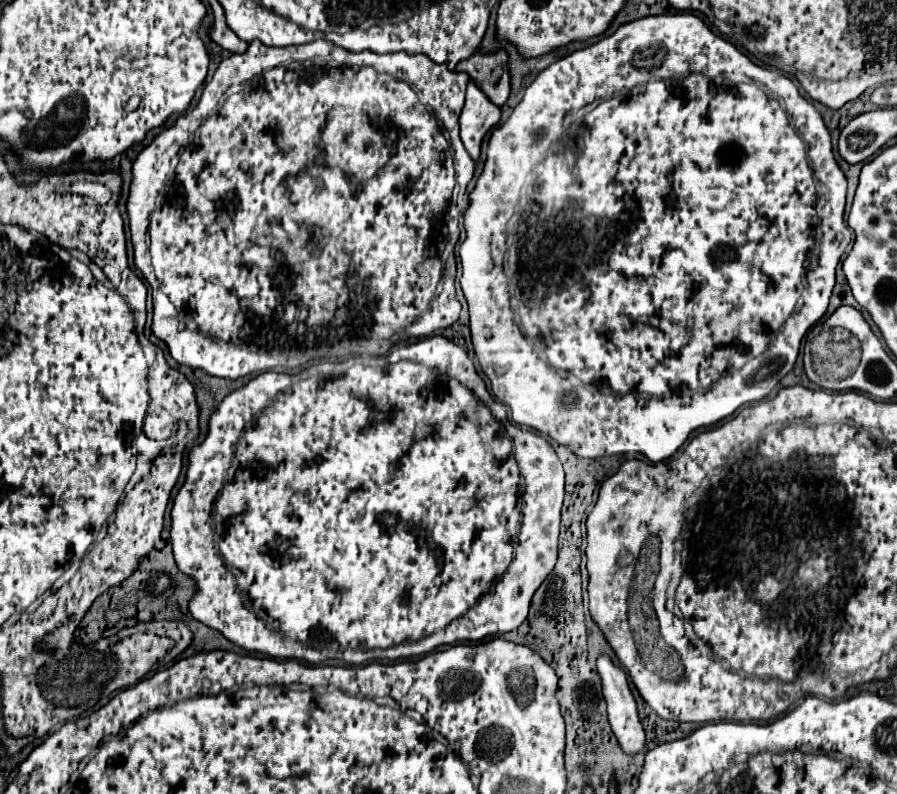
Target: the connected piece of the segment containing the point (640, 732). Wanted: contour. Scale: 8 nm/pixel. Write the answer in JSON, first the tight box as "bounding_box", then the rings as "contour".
{"bounding_box":[598,655,646,755],"contour":[[[606,655],[598,657],[598,673],[608,703],[608,719],[612,731],[626,755],[636,755],[646,747],[646,733],[638,717],[636,701],[630,693],[626,675]]]}

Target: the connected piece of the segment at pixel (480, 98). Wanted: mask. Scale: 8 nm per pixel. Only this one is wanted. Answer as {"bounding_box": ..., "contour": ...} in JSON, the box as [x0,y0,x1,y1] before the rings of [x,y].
{"bounding_box":[460,79,500,159],"contour":[[[470,79],[466,89],[466,103],[460,115],[460,137],[472,159],[480,157],[484,135],[500,121],[500,107],[494,105],[486,93]]]}

